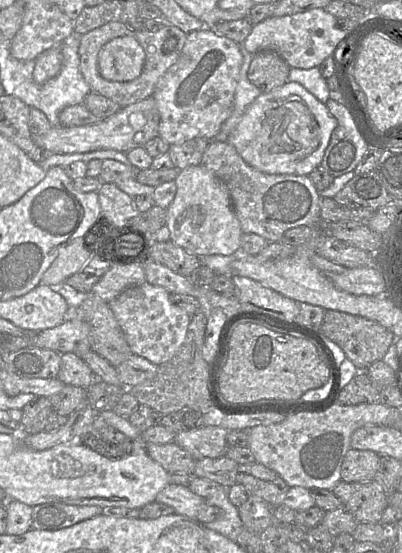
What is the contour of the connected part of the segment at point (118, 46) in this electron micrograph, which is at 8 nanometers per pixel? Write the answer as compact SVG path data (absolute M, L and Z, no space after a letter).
M116 37L102 47L98 70L108 81L130 82L142 73L145 56L144 49L134 37Z

